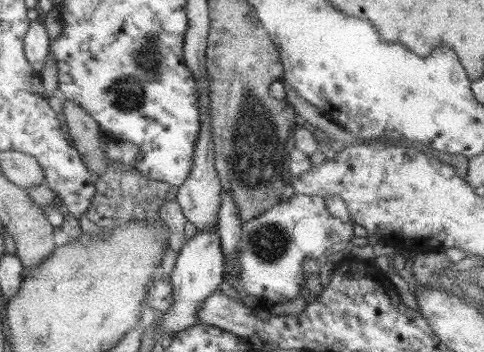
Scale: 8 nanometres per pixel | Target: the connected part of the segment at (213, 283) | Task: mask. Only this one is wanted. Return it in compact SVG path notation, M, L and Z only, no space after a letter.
M216 225L210 229L198 231L193 238L178 252L178 257L173 270L170 272L169 281L172 285L173 303L164 313L162 322L158 324L158 333L167 333L174 336L178 331L193 327L198 322L198 309L202 301L207 299L224 281L224 255L221 249L219 234Z

